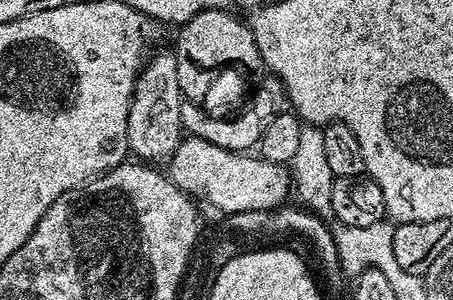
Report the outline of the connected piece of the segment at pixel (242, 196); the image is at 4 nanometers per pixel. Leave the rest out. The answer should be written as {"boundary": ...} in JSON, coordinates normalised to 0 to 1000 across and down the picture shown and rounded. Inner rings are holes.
{"boundary":[[[408,453],[397,483],[369,527],[369,587],[406,643],[426,660],[453,657],[494,717],[530,707],[611,700],[640,657],[640,577],[625,547],[592,540],[572,517],[492,500],[455,463]]]}

